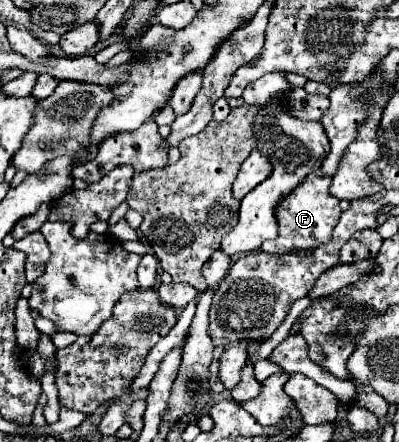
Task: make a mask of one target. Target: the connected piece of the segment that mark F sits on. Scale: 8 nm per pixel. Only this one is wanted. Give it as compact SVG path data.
M313 170L313 174L309 174L309 178L297 186L277 208L279 236L277 240L263 242L261 250L269 254L309 254L313 248L329 242L331 230L341 216L339 200L329 194L329 186L331 178L323 176L321 170Z

